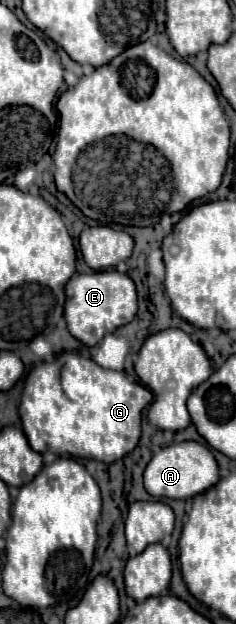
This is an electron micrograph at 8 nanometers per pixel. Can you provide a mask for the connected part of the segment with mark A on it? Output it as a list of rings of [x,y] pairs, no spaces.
[[[182,441],[168,447],[162,447],[144,471],[144,487],[154,497],[170,499],[190,499],[218,481],[218,463],[210,449],[198,441]]]

